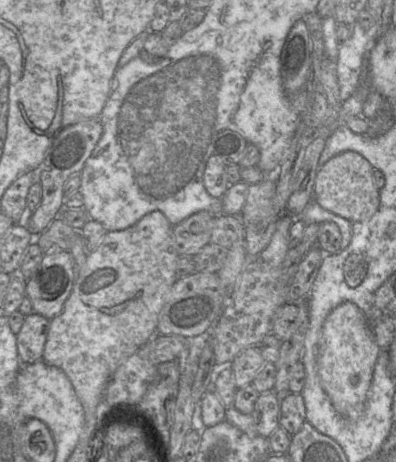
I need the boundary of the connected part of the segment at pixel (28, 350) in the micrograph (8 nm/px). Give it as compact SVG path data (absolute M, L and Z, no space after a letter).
M40 314L25 316L17 337L17 349L22 364L42 360L44 346L49 332L50 320Z

